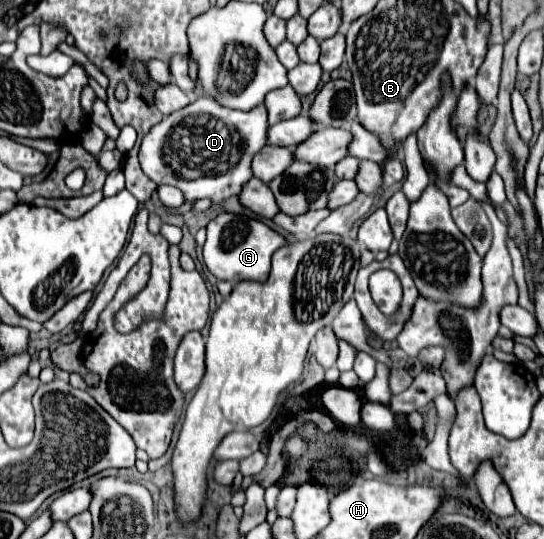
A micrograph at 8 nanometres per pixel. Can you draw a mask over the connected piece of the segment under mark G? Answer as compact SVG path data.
M219 214L207 224L207 242L203 246L203 260L217 280L265 280L269 276L271 256L285 244L285 238L259 220L235 214Z

